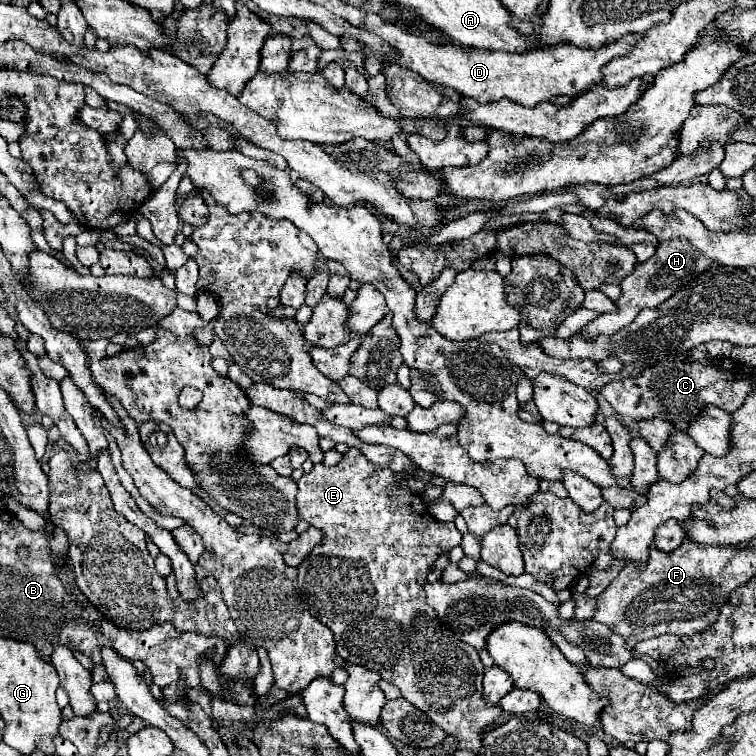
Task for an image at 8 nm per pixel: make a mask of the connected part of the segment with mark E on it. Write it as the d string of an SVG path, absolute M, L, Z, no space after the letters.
M354 447L338 465L314 465L310 473L302 475L296 495L300 519L322 529L326 539L310 553L310 559L298 567L298 585L300 591L304 591L302 595L310 613L334 633L338 655L346 659L346 663L378 671L382 679L400 689L404 699L428 713L428 717L446 733L454 735L460 749L480 751L486 729L494 725L502 715L502 709L482 699L484 665L478 651L438 625L432 607L424 601L428 567L444 551L460 545L462 533L454 523L436 521L418 495L414 497L412 493L398 489L396 481L402 477L404 475L396 475L390 469L376 467Z

